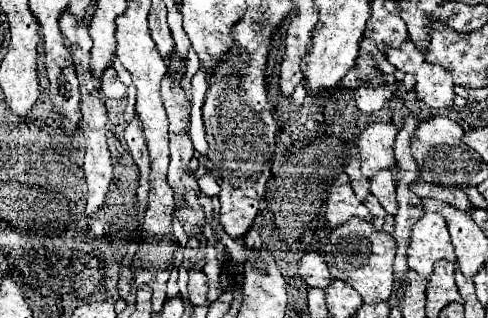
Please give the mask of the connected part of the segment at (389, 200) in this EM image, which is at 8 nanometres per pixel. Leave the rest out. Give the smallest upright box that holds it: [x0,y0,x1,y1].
[370,171,398,215]

